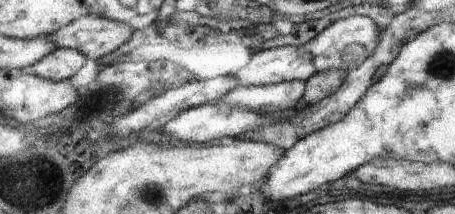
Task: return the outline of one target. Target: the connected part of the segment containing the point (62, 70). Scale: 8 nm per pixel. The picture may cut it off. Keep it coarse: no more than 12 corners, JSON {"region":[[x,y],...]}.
{"region":[[55,49],[33,65],[50,81],[73,78],[87,64],[77,49]]}

